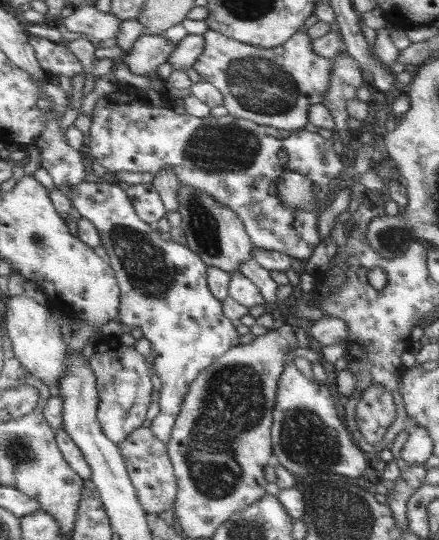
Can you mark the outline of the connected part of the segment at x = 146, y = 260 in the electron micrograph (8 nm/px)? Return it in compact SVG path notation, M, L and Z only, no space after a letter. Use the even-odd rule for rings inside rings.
M86 182L69 193L79 213L93 221L100 230L103 245L111 257L122 288L121 312L119 322L130 327L140 327L154 345L156 357L154 372L161 391L161 413L153 421L151 429L167 445L173 440L175 427L182 414L184 401L190 389L206 369L212 368L226 353L240 345L240 333L236 325L225 314L225 305L218 299L209 286L209 265L190 245L180 245L174 240L166 241L151 223L139 216L129 193L112 183Z

